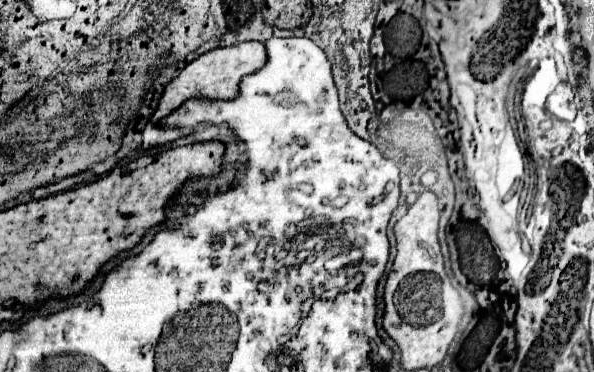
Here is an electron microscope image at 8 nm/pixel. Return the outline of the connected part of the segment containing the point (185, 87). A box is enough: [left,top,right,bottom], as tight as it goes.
[152,42,266,124]

